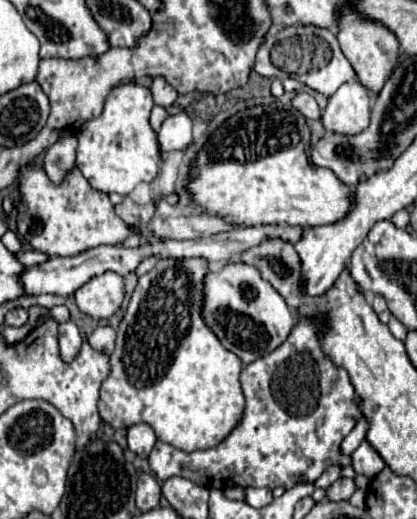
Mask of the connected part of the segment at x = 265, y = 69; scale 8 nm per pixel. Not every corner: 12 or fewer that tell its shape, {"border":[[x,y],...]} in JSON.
{"border":[[272,35],[256,55],[256,73],[282,77],[282,71],[270,63]]}

